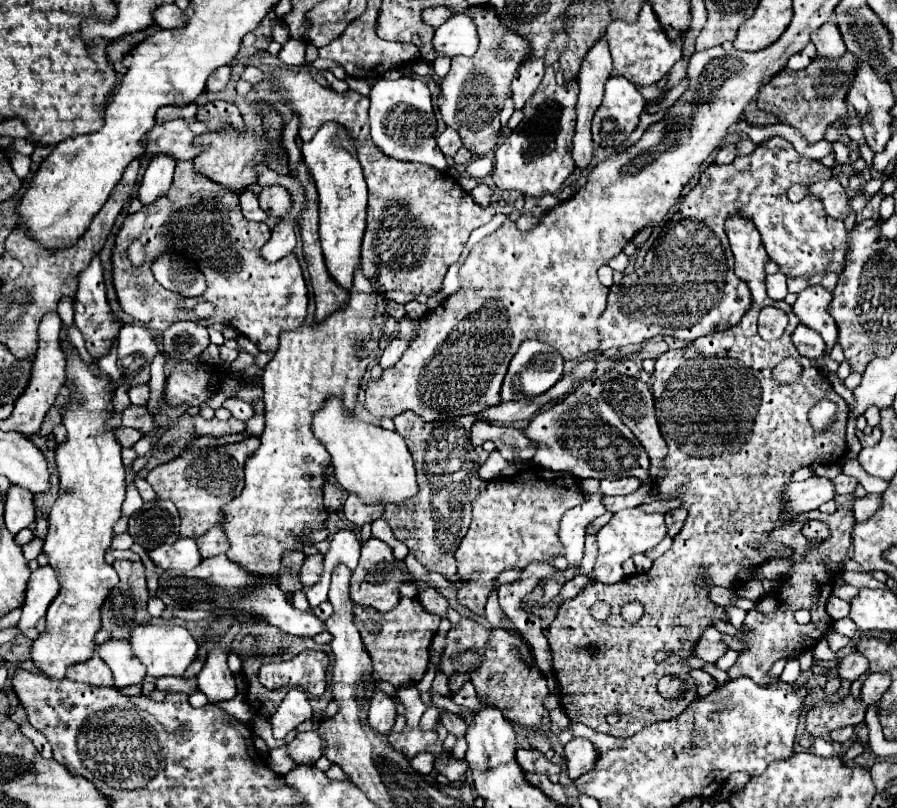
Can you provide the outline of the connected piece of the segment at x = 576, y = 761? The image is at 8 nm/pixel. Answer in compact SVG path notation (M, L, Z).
M572 738L564 746L564 758L566 758L566 768L568 776L576 780L578 776L590 772L598 760L598 750L588 738Z

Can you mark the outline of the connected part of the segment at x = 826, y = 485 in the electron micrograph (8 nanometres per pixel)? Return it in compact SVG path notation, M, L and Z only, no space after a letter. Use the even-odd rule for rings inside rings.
M812 476L804 482L790 482L784 486L782 500L786 500L784 514L786 516L796 516L806 510L816 510L820 504L826 500L834 498L834 486L832 480Z

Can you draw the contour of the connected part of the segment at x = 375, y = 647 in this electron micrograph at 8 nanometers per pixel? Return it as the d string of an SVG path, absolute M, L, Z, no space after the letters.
M402 596L398 606L390 612L376 612L374 608L352 604L354 606L354 624L360 630L364 648L368 650L372 658L372 676L376 680L384 680L392 684L394 688L402 686L414 686L422 680L428 660L430 660L430 642L440 626L440 616L426 612L418 598L406 598Z

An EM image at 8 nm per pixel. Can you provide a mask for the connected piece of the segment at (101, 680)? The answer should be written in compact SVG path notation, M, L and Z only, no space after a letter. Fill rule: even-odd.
M94 652L94 656L90 660L80 662L80 664L72 664L68 668L66 676L70 680L94 684L94 686L114 686L110 668L104 664L104 660L100 660L100 656L96 656L96 652Z

